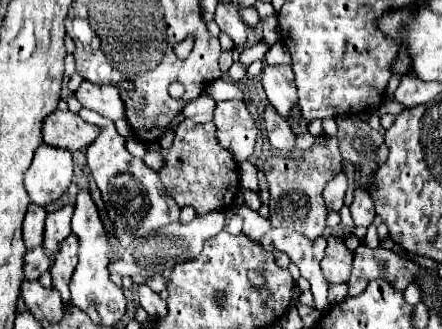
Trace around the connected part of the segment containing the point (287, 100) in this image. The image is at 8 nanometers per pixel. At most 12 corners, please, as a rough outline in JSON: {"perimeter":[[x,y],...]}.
{"perimeter":[[289,64],[265,66],[265,96],[285,120],[297,106]]}

